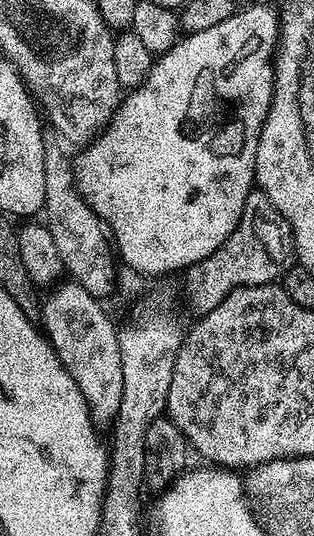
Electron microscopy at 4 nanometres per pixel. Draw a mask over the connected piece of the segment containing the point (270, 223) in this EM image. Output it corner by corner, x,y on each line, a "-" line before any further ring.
252,191
236,223
236,231
232,231
232,235
228,235
228,239
224,239
224,243
208,255
208,259
191,266
188,273
190,280
186,283
186,301
194,315
207,313
215,309
233,289
281,282
295,261
294,236
284,215
276,211
266,193

